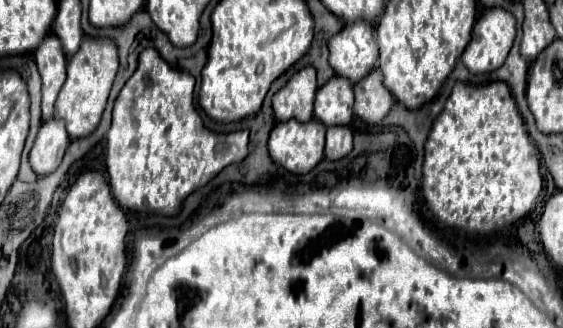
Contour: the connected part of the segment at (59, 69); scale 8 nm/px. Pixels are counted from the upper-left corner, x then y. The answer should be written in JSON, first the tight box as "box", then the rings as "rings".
{"box":[34,34,66,120],"rings":[[[50,34],[34,52],[36,66],[42,76],[42,120],[54,116],[54,102],[66,80],[66,56],[60,40]]]}

